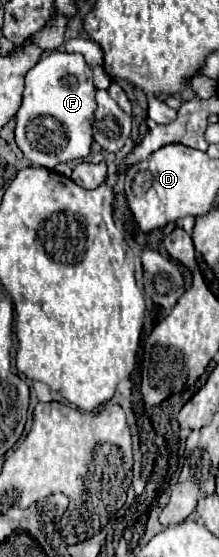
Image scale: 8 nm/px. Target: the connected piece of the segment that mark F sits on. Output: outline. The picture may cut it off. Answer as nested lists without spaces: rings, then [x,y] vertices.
[[[54,50],[26,74],[22,104],[16,112],[16,144],[24,156],[42,168],[80,160],[90,154],[92,120],[96,112],[92,68],[80,54]]]

